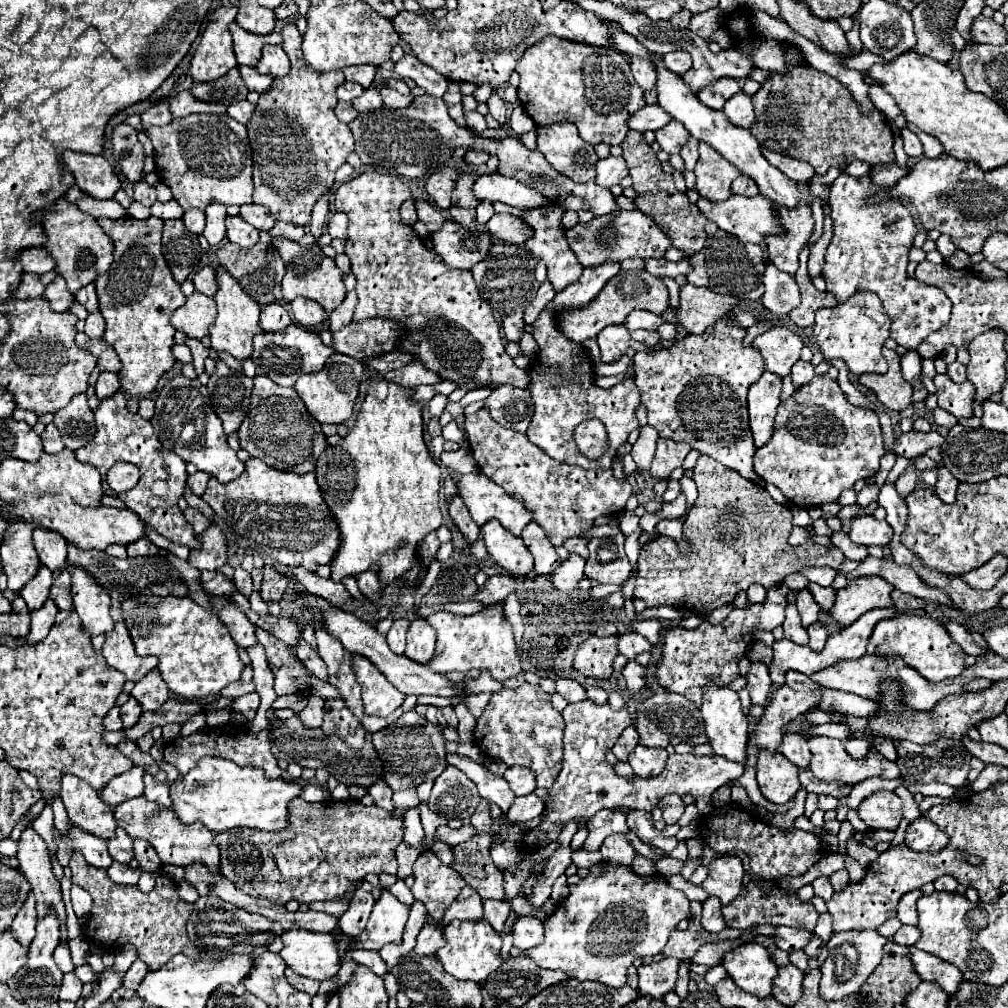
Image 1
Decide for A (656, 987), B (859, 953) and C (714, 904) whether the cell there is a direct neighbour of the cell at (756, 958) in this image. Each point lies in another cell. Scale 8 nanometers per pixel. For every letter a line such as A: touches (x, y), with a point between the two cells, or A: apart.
A: apart
B: apart
C: apart

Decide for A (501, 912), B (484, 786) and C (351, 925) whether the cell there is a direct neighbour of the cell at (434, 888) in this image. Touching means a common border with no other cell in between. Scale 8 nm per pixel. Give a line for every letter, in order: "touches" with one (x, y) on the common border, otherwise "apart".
A: apart
B: apart
C: apart

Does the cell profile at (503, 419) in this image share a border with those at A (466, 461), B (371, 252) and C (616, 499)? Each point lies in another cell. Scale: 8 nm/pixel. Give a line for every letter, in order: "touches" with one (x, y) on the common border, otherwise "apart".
A: apart
B: touches (512, 385)
C: touches (500, 424)

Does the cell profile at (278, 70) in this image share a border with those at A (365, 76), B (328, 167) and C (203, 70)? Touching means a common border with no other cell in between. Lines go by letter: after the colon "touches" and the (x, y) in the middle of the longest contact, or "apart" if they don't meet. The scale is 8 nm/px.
A: apart
B: touches (289, 61)
C: apart

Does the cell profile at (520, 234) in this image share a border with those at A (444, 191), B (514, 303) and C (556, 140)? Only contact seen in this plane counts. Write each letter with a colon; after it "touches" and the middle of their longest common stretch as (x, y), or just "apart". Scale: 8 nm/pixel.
A: apart
B: touches (509, 242)
C: apart

